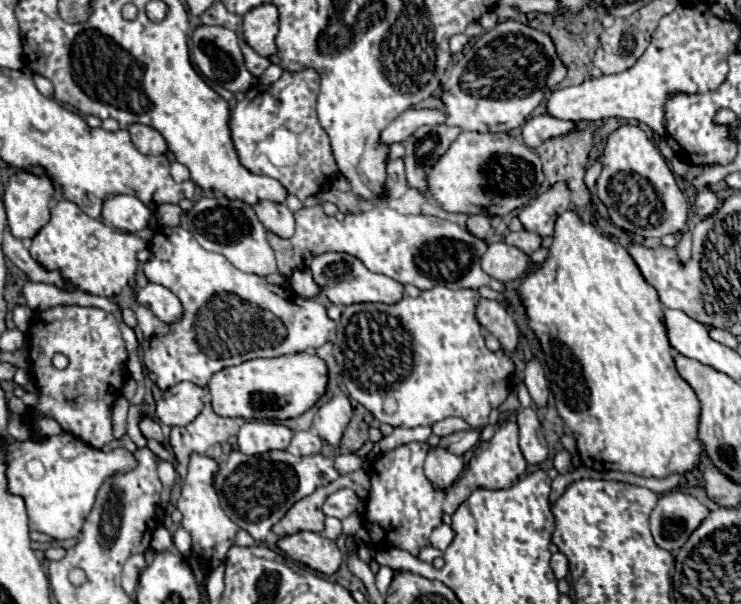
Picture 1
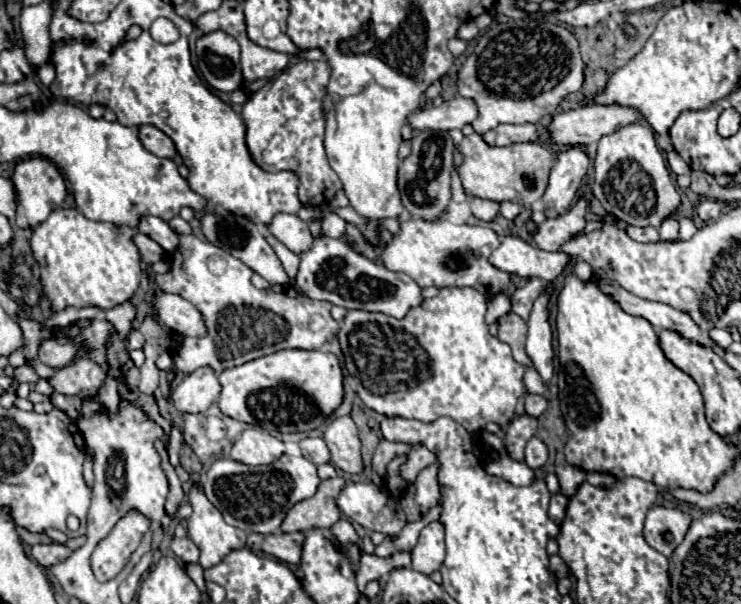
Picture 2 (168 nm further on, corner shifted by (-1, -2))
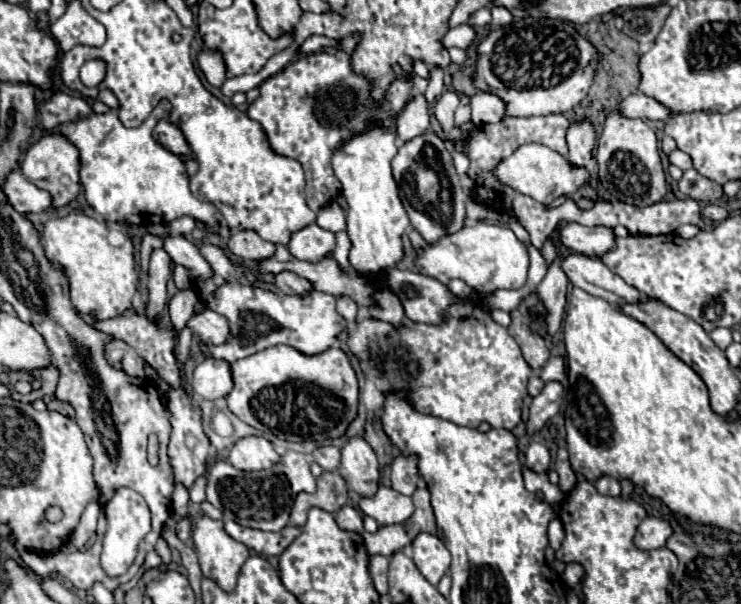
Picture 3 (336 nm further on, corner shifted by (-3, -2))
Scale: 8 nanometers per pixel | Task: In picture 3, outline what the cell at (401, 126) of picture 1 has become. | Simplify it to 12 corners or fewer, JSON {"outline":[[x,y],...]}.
{"outline":[[488,92],[470,98],[476,126],[504,118],[502,100]]}

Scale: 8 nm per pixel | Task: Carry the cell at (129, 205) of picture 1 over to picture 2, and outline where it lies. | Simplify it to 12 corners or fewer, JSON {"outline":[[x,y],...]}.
{"outline":[[140,218],[138,230],[166,252],[178,246],[178,234],[164,220]]}

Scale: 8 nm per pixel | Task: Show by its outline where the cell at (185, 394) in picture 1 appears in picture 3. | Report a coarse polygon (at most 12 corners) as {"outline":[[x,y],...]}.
{"outline":[[206,358],[194,368],[192,392],[224,398],[234,384],[228,362]]}

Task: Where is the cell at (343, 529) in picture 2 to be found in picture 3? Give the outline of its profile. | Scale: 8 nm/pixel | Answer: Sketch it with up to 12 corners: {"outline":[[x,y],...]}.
{"outline":[[352,506],[340,508],[334,520],[342,530],[364,532],[362,514]]}

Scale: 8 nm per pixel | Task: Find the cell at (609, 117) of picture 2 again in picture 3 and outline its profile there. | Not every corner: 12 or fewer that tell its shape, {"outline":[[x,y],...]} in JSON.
{"outline":[[634,92],[618,104],[626,118],[666,120],[670,110]]}

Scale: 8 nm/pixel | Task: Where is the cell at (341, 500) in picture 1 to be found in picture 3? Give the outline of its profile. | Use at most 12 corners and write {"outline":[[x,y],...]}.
{"outline":[[382,484],[358,506],[378,526],[402,524],[414,512],[412,498]]}

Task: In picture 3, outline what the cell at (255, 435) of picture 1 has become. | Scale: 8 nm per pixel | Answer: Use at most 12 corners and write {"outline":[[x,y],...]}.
{"outline":[[264,436],[240,438],[230,450],[238,470],[266,470],[280,460]]}

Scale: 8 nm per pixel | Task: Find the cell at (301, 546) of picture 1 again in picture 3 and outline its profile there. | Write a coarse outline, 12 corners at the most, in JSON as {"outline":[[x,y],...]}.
{"outline":[[226,520],[226,532],[256,554],[280,556],[298,538],[288,524],[280,532],[250,530]]}

